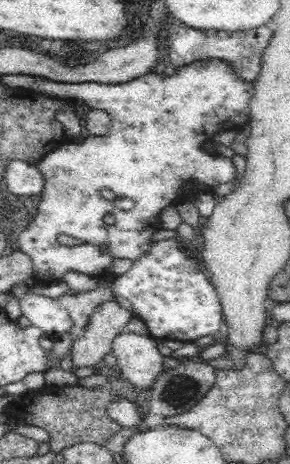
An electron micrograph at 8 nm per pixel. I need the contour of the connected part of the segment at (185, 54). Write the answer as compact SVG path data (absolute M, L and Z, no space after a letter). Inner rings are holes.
M171 18L165 31L164 40L170 51L168 56L174 65L174 71L180 71L182 67L192 65L192 63L208 63L216 60L216 62L225 63L236 80L250 84L257 79L260 71L260 57L272 39L273 31L268 27L270 25L244 31L217 31L216 29L204 31L191 29L184 23Z

